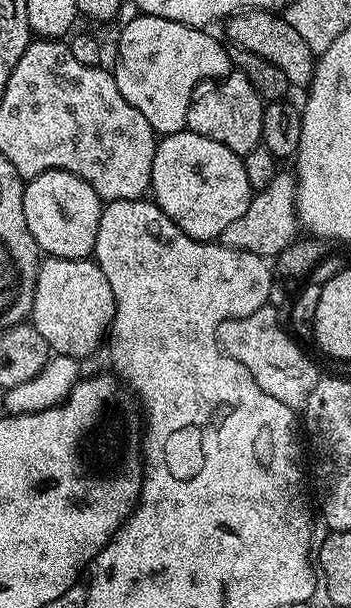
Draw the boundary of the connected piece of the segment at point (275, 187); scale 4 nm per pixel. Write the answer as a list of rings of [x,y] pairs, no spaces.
[[[280,170],[273,177],[273,181],[269,181],[269,185],[265,185],[263,191],[252,194],[249,209],[245,209],[245,213],[241,213],[241,217],[237,217],[237,221],[233,221],[223,230],[218,242],[229,249],[257,253],[264,257],[280,255],[290,243],[295,242],[297,232],[300,230],[299,218],[295,216],[297,179],[290,170],[288,171]]]

